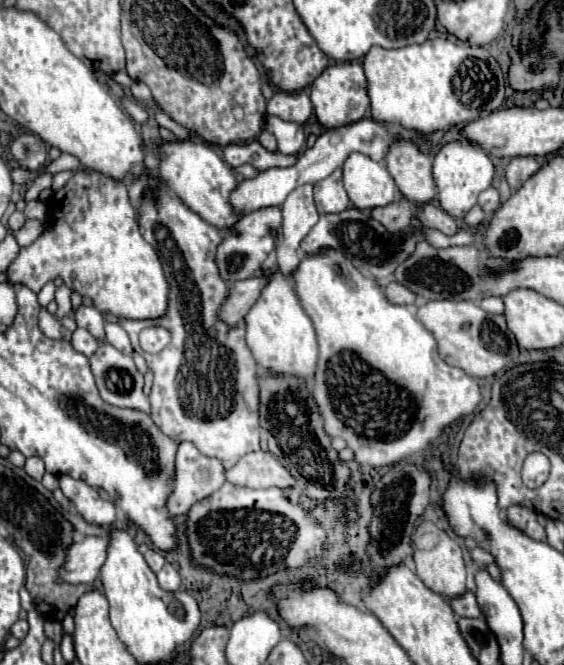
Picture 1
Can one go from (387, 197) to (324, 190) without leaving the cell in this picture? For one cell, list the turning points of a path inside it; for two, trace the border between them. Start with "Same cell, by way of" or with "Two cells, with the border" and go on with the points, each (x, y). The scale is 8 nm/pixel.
Two cells, with the border (342, 168), (344, 188), (347, 190), (347, 195), (351, 200), (351, 207)

